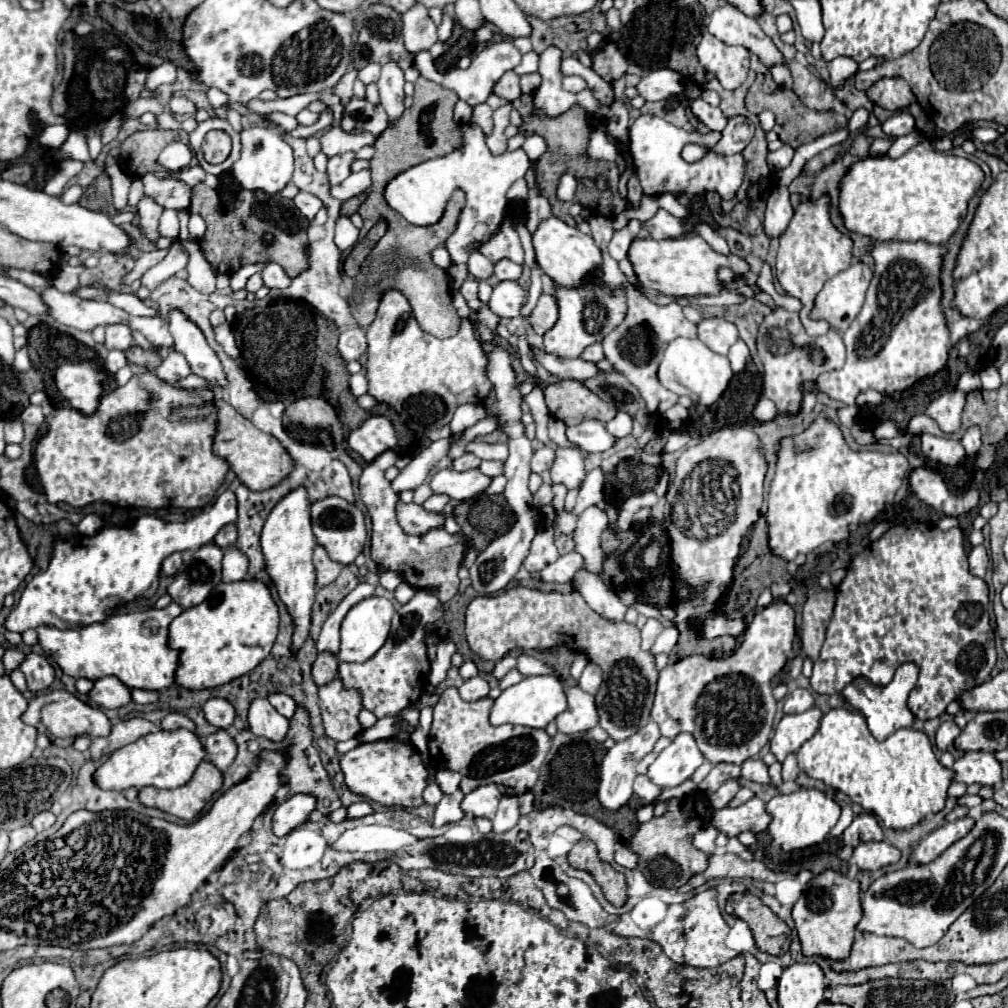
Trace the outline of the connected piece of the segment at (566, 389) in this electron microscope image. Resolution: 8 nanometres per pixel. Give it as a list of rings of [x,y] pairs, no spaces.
[[[558,381],[546,385],[544,401],[550,413],[568,427],[578,425],[584,419],[610,421],[618,413],[612,403],[606,403],[598,395],[590,393],[590,389],[586,389],[580,381]]]

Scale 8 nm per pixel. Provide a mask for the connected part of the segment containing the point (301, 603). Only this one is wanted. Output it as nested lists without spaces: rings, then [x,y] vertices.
[[[298,487],[288,493],[268,515],[262,529],[262,551],[266,559],[266,571],[278,591],[278,597],[286,605],[288,613],[294,619],[294,635],[292,635],[292,655],[300,651],[308,637],[308,629],[312,623],[312,605],[316,593],[316,573],[312,565],[312,551],[316,547],[316,537],[310,525],[310,501],[306,497],[306,489]]]

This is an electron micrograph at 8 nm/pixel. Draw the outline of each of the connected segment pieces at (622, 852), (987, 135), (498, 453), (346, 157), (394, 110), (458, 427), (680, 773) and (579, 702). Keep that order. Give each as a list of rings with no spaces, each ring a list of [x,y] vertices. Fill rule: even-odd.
[[[618,845],[618,849],[616,849],[616,863],[626,867],[626,869],[636,869],[638,855],[634,851],[630,851],[628,847],[624,847],[624,845]]]
[[[975,127],[971,131],[971,135],[976,139],[980,139],[980,141],[984,141],[984,143],[988,143],[988,141],[994,141],[994,139],[998,137],[996,129],[986,127]]]
[[[472,441],[470,445],[466,445],[466,451],[468,449],[470,449],[470,453],[478,455],[481,460],[506,461],[508,458],[508,447],[505,443],[488,445],[488,443],[476,443],[476,441]],[[470,447],[474,447],[474,449],[470,449]]]
[[[352,151],[328,159],[328,177],[330,177],[330,185],[342,183],[342,181],[350,175],[350,163],[352,163],[354,159],[356,159],[356,155],[354,155]]]
[[[386,63],[382,67],[376,85],[380,89],[380,105],[386,109],[390,121],[396,121],[404,111],[404,83],[404,73],[398,65]]]
[[[460,405],[458,411],[454,413],[450,429],[452,429],[452,433],[462,433],[464,429],[472,427],[474,423],[478,423],[484,417],[486,417],[486,411],[482,405]]]
[[[680,733],[672,743],[656,757],[648,767],[648,777],[660,787],[676,787],[684,783],[702,765],[704,755],[700,753],[690,733]]]
[[[574,685],[566,689],[566,697],[568,697],[568,709],[556,717],[556,725],[560,733],[582,733],[598,725],[594,695]]]

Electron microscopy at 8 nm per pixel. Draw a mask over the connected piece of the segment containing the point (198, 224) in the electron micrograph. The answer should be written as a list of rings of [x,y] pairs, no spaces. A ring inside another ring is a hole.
[[[190,215],[190,223],[188,223],[188,231],[190,231],[190,235],[192,235],[192,239],[196,239],[196,241],[200,241],[202,237],[204,237],[204,231],[206,231],[206,223],[204,223],[204,219],[200,217],[200,215]]]

